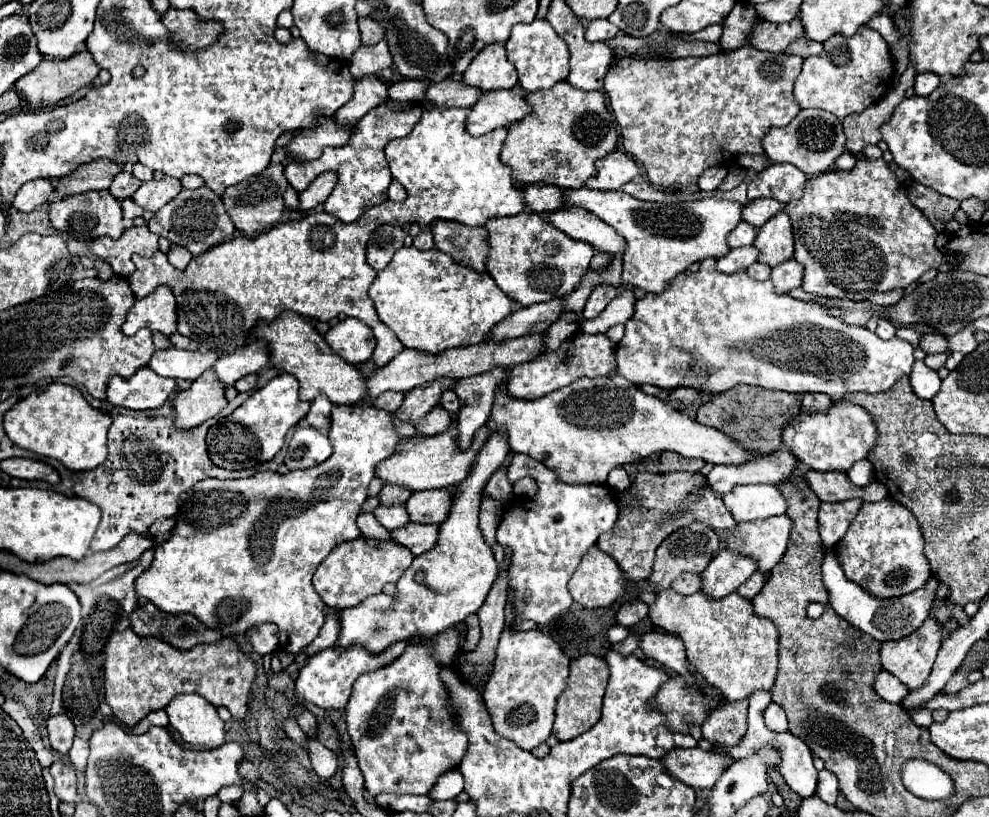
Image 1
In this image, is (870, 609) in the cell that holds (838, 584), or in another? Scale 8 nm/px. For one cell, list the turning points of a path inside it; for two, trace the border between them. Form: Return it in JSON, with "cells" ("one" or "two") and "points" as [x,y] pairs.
{"cells":"one","points":[[850,603]]}

